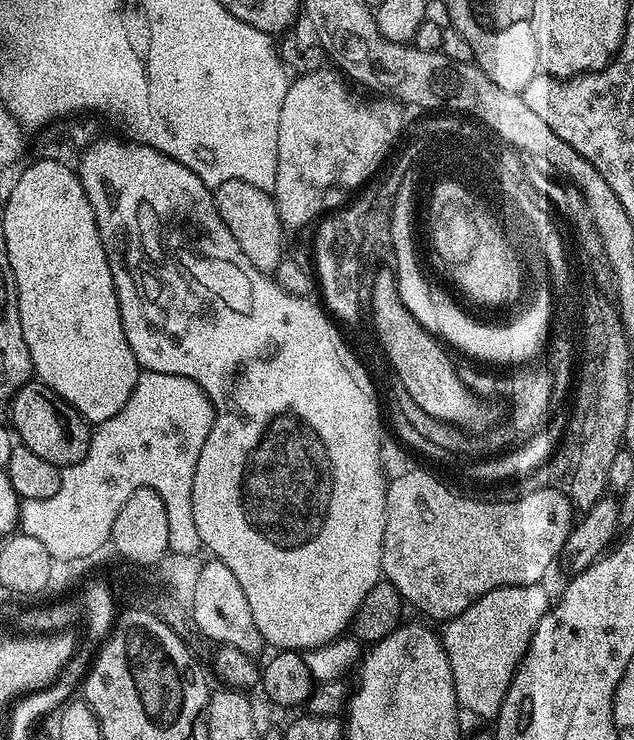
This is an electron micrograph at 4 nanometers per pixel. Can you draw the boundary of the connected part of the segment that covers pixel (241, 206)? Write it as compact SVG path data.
M231 180L217 186L214 199L222 222L226 222L226 230L234 234L234 242L238 242L242 254L250 258L250 266L254 266L260 272L275 273L280 260L286 256L286 229L280 224L273 193L267 188L250 186L250 182Z

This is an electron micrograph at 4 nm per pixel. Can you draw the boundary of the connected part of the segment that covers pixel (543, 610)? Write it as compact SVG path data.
M543 583L523 584L522 586L506 586L495 588L478 598L462 614L447 621L442 628L442 643L446 650L446 658L450 662L450 674L454 680L454 694L457 705L464 708L472 716L481 716L488 722L495 721L502 710L502 702L506 698L506 690L520 665L521 658L528 653L534 630L538 622L548 612L550 599Z

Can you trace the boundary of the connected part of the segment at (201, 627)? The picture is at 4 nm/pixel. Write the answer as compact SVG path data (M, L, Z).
M215 558L205 559L195 587L193 616L195 631L213 640L213 645L227 646L234 650L242 650L242 654L253 658L266 648L258 626L254 626L254 616L250 614L250 604L246 602L246 594L242 594L242 586L238 586L238 578L234 578L234 570Z

